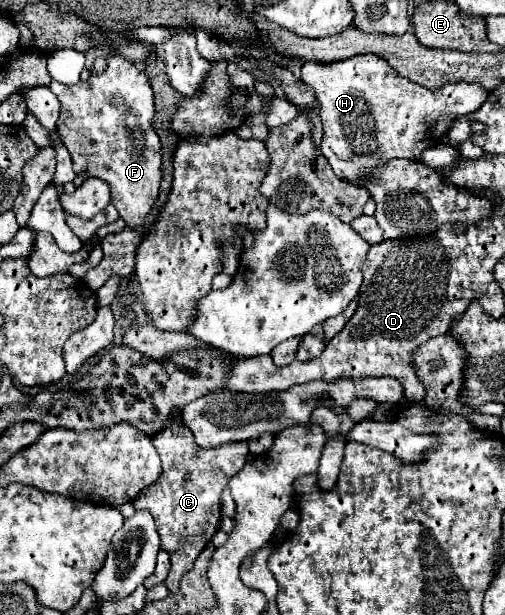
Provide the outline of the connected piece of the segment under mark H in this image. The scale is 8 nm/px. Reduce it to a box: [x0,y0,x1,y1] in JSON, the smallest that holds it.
[301,54,489,186]

